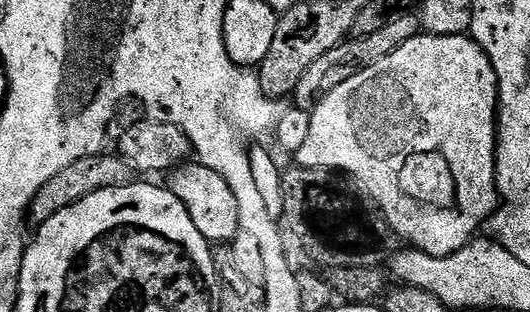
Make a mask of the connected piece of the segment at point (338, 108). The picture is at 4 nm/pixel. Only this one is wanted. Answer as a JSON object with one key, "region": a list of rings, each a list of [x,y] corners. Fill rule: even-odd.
{"region":[[[421,32],[420,36],[410,39],[410,43],[402,43],[398,51],[394,51],[386,59],[374,63],[374,67],[366,67],[358,75],[346,79],[334,91],[321,97],[311,110],[310,133],[302,149],[294,154],[294,161],[299,168],[319,171],[319,169],[341,169],[359,188],[364,189],[368,196],[382,212],[389,227],[401,242],[413,249],[421,249],[432,257],[449,257],[466,247],[469,241],[481,232],[482,226],[498,208],[496,192],[496,107],[500,103],[498,79],[494,75],[494,67],[482,51],[477,41],[468,35],[434,35]]]}

